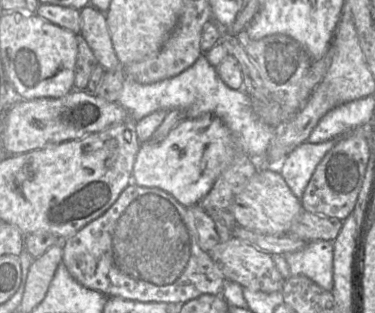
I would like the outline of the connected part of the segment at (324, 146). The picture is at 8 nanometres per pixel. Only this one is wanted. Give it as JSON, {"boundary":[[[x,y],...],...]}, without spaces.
{"boundary":[[[338,135],[322,143],[304,142],[291,151],[277,165],[275,171],[280,173],[292,193],[301,200],[317,165],[338,142],[345,138],[347,136]]]}

